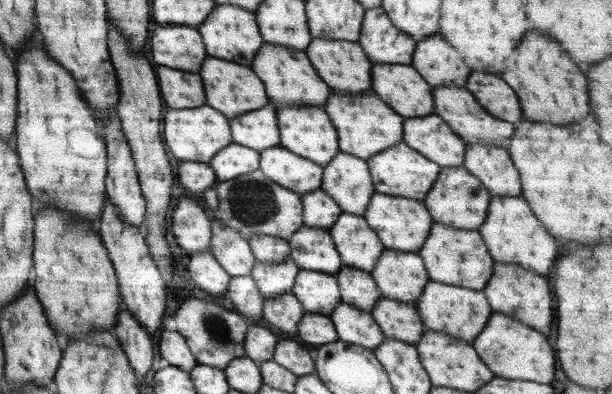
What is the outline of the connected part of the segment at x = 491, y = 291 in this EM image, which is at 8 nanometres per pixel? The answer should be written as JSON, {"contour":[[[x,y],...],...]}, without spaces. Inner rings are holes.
{"contour":[[[494,262],[491,277],[488,279],[482,292],[488,300],[492,312],[498,312],[515,320],[528,320],[528,328],[548,334],[552,322],[552,294],[544,280],[545,276],[524,270],[516,264]],[[518,314],[518,316],[516,316]]]}

